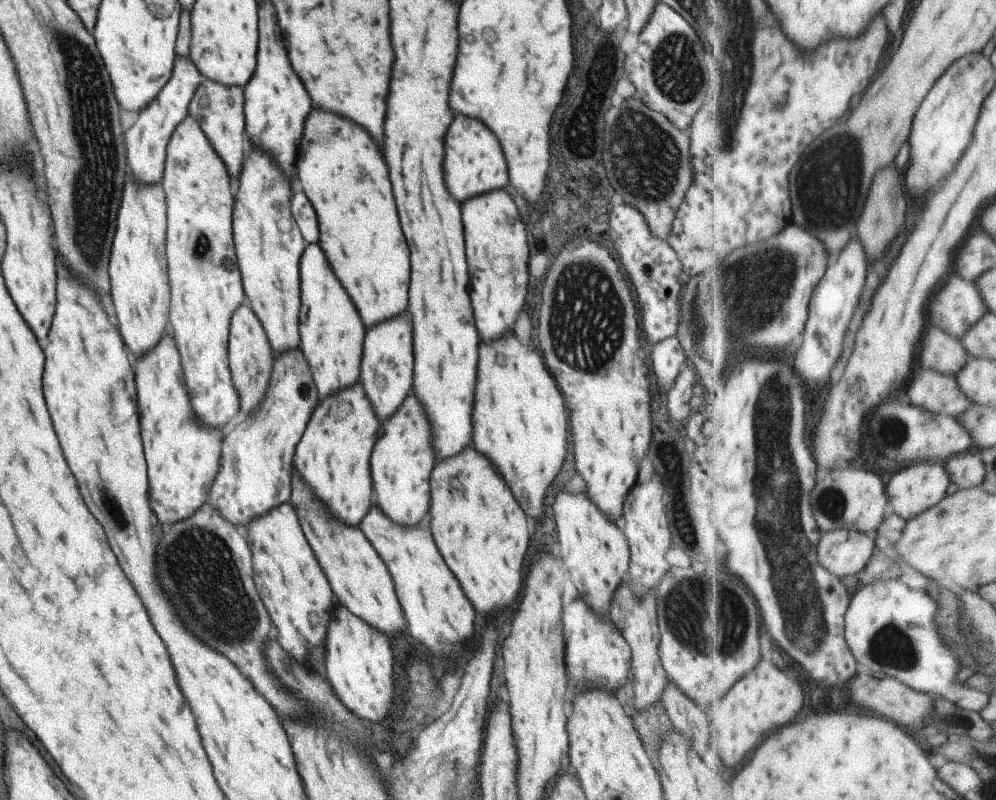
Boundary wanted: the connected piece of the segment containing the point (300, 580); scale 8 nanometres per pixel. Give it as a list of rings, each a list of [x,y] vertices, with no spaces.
[[[289,502],[281,503],[279,506],[273,506],[263,516],[257,516],[249,524],[245,524],[245,531],[247,539],[251,542],[249,552],[251,553],[251,568],[253,568],[253,584],[255,584],[259,598],[263,600],[263,606],[271,618],[271,624],[275,626],[275,640],[281,646],[281,650],[285,650],[295,662],[303,664],[311,660],[313,652],[317,660],[321,658],[327,622],[331,618],[331,612],[336,603],[322,568],[313,556],[313,551],[305,537],[301,534],[295,514]]]

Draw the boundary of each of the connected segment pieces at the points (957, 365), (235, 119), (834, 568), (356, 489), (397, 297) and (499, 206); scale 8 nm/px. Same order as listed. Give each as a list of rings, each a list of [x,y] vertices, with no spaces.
[[[931,326],[927,330],[921,352],[921,362],[925,368],[953,376],[965,368],[970,358],[967,348],[961,344],[961,339],[949,336],[937,326]]]
[[[202,78],[187,107],[188,115],[199,124],[199,128],[205,134],[205,138],[209,140],[213,152],[225,164],[229,178],[239,176],[241,162],[245,156],[245,152],[243,152],[245,144],[241,138],[244,128],[243,100],[242,89],[239,86],[223,86],[223,84]]]
[[[839,529],[823,532],[817,558],[825,570],[837,578],[859,574],[871,560],[875,550],[872,534],[858,530]]]
[[[361,386],[337,390],[315,406],[305,430],[295,446],[292,466],[307,484],[311,494],[327,508],[327,512],[345,526],[359,526],[371,506],[369,454],[377,434],[377,420],[361,394]]]
[[[311,110],[303,136],[297,148],[294,166],[295,181],[299,180],[303,194],[311,202],[317,224],[319,224],[319,248],[323,250],[335,278],[349,294],[353,306],[359,312],[359,318],[365,328],[371,328],[379,322],[391,320],[405,312],[407,308],[407,284],[409,284],[409,250],[399,228],[397,210],[391,196],[391,186],[387,178],[387,168],[381,154],[369,142],[359,126],[327,114],[321,110]]]
[[[505,189],[487,192],[487,194],[481,194],[481,198],[469,198],[469,202],[463,202],[461,224],[463,224],[463,240],[465,240],[465,262],[467,262],[467,274],[469,274],[469,300],[471,300],[475,328],[483,342],[491,342],[513,330],[513,322],[525,302],[527,280],[529,280],[525,228],[517,220],[515,204]]]

